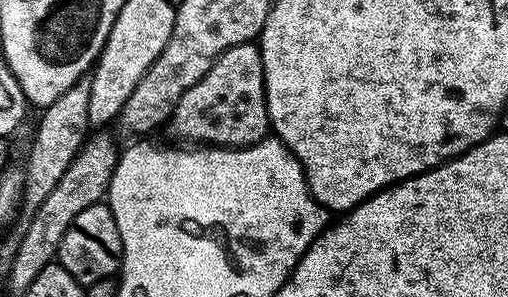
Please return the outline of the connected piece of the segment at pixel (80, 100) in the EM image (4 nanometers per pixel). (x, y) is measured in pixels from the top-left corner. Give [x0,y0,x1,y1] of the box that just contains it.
[22,77,92,216]

